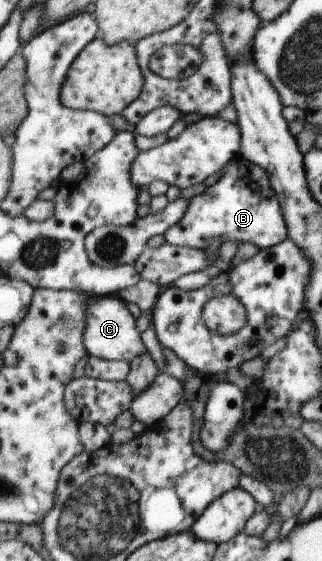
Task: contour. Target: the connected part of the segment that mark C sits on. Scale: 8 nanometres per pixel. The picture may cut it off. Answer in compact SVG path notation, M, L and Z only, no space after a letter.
M117 295L95 296L95 301L87 309L87 318L85 346L89 356L96 356L105 361L127 361L131 364L135 357L145 357L149 353L137 329L136 317L131 311L131 306Z

